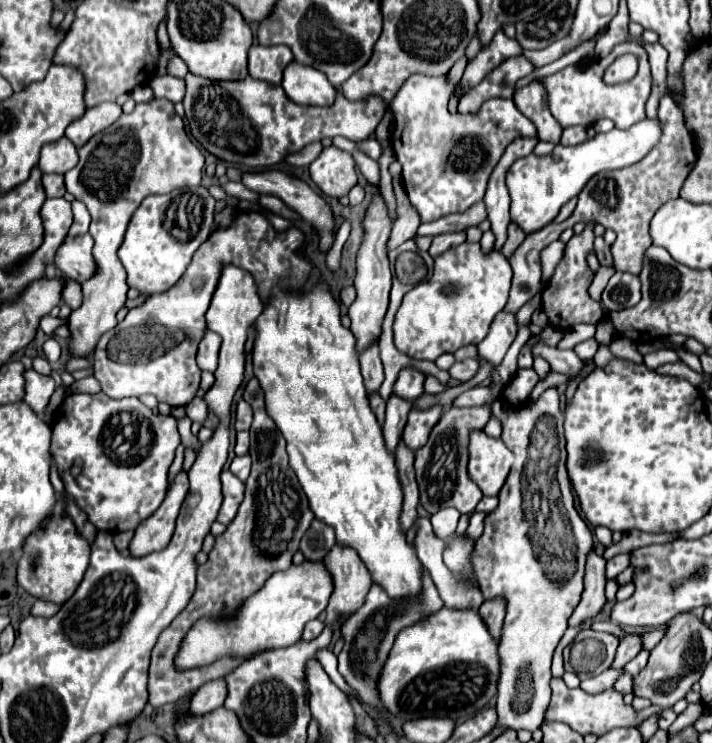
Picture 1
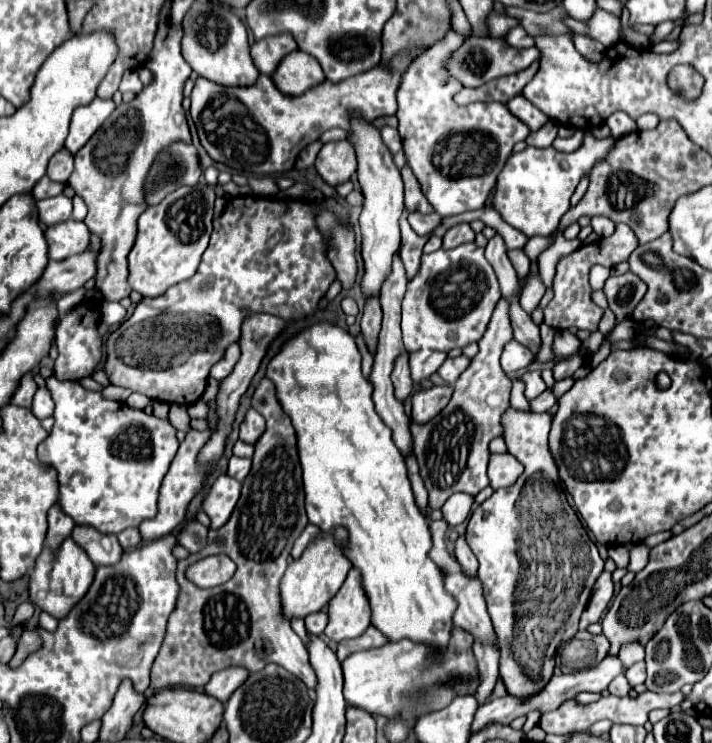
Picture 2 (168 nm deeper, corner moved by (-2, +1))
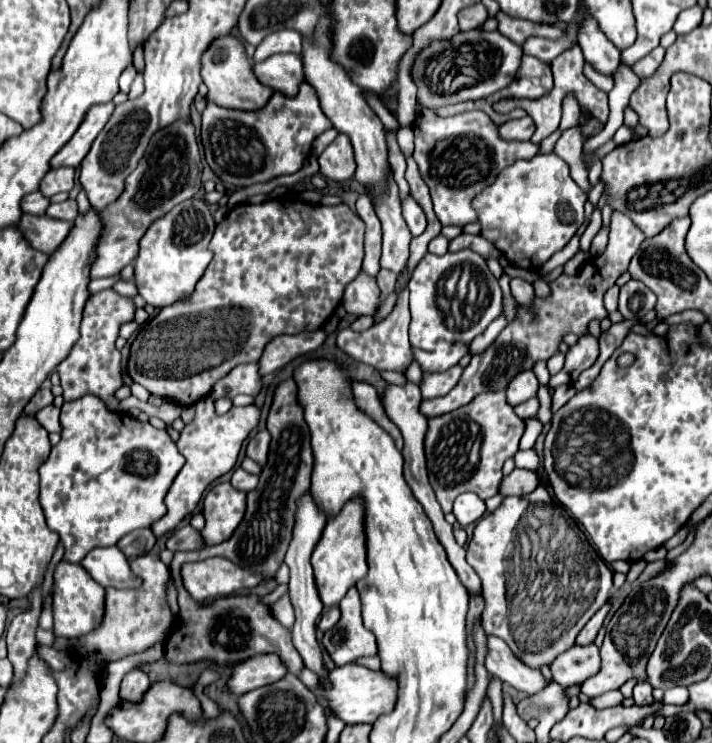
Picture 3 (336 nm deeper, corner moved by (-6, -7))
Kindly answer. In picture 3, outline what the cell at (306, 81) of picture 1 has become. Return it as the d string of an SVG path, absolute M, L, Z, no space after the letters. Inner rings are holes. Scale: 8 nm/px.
M293 53L271 55L261 63L253 63L253 73L259 79L259 83L285 95L295 95L299 83L305 79L301 55Z

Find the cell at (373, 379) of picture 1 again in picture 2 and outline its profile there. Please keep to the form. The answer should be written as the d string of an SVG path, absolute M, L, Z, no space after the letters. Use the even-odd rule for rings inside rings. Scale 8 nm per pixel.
M369 299L365 303L365 311L361 317L361 333L365 339L365 345L371 355L377 351L377 341L379 341L379 331L381 331L381 307L379 299Z

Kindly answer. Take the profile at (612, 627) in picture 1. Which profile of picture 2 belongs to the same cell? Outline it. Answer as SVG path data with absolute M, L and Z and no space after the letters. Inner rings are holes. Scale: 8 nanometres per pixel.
M623 643L621 651L619 651L619 657L623 659L625 667L631 667L633 663L637 663L645 657L645 647L641 643Z

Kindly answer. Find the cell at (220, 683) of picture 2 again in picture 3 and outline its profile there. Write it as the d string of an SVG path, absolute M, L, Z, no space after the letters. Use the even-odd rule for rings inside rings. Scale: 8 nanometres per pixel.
M273 653L257 655L233 669L233 675L229 679L229 689L237 695L243 695L243 693L259 689L263 685L275 683L275 681L283 679L287 673L289 673L289 669L285 667L285 663L279 655L273 655Z

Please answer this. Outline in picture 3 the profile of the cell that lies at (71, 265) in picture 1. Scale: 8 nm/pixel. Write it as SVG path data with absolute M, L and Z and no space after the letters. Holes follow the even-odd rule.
M23 213L21 219L17 221L17 229L33 249L49 255L63 243L67 231L71 229L71 223L49 217L49 215Z

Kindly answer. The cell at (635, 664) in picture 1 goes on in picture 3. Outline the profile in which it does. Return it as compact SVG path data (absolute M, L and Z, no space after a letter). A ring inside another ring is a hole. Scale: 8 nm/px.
M645 681L645 683L637 683L633 689L633 701L635 705L653 705L653 687Z

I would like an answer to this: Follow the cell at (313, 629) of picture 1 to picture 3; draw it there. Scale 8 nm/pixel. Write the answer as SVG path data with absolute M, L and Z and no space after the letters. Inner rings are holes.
M331 607L331 609L327 609L323 615L321 615L321 621L319 621L319 629L321 631L327 631L327 629L331 629L337 621L339 621L339 617L341 617L341 613L339 613L339 607Z

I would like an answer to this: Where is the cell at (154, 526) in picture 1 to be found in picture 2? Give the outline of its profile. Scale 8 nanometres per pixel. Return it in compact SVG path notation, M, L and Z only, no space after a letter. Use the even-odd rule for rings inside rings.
M191 429L191 431L187 433L185 441L181 443L181 447L179 447L179 451L177 451L177 455L175 455L175 459L173 459L173 463L171 463L171 467L169 467L165 479L163 479L157 515L155 515L153 519L147 519L147 521L141 523L141 527L139 527L143 541L155 541L155 539L161 539L161 537L173 533L173 531L181 525L189 501L193 499L195 491L201 489L203 469L197 465L197 453L199 453L199 449L205 445L205 441L209 439L209 433L211 433L211 431L195 431L195 429Z

